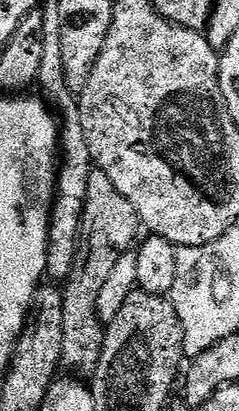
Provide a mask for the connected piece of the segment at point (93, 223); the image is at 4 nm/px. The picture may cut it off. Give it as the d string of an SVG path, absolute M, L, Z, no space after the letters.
M93 170L90 186L86 186L86 210L80 227L80 249L74 262L74 270L63 285L64 294L64 342L62 344L61 365L69 368L69 373L95 373L104 349L105 321L100 321L96 307L104 287L112 280L124 251L137 243L136 235L142 232L140 215L130 201L118 192L118 186L106 178L106 174Z

